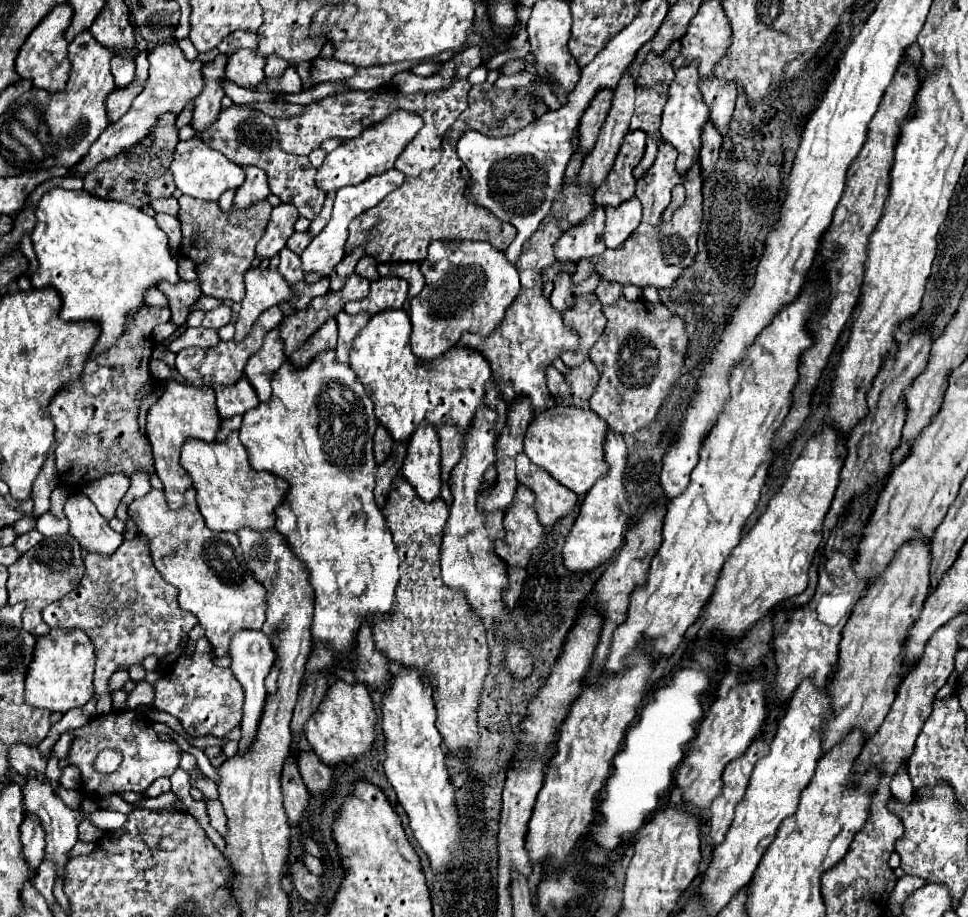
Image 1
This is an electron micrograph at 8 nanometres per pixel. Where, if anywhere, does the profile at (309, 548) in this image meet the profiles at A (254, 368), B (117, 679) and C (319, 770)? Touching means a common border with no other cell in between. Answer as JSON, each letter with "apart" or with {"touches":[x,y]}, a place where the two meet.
{"A":{"touches":[270,382]},"B":"apart","C":"apart"}

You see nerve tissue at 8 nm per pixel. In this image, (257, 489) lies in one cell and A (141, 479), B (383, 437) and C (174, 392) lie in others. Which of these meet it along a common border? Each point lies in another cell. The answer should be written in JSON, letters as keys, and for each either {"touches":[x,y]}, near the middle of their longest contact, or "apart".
{"A":"apart","B":"apart","C":{"touches":[179,455]}}

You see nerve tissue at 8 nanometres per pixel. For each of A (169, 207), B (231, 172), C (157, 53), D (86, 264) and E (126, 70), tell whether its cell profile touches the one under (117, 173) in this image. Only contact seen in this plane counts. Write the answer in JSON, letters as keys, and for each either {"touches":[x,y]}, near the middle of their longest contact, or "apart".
{"A":{"touches":[160,197]},"B":{"touches":[170,164]},"C":{"touches":[110,158]},"D":{"touches":[112,199]},"E":"apart"}

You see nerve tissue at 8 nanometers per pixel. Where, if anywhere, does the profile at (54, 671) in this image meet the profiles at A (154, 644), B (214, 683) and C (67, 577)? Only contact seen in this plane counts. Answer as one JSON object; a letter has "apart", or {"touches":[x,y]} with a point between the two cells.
{"A":{"touches":[93,646]},"B":"apart","C":{"touches":[43,635]}}

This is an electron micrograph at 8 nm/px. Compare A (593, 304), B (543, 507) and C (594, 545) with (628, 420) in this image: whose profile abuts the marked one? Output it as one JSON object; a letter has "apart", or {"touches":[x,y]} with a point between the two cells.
{"A":{"touches":[602,332]},"B":"apart","C":{"touches":[617,432]}}

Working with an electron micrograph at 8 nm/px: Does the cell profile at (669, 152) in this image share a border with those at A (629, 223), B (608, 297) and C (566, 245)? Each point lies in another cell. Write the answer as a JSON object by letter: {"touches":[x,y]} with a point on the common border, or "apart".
{"A":{"touches":[634,228]},"B":{"touches":[613,281]},"C":{"touches":[590,256]}}

